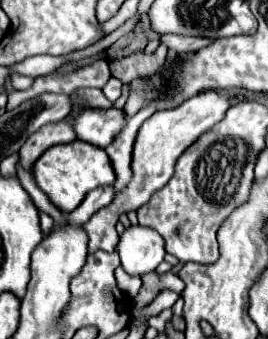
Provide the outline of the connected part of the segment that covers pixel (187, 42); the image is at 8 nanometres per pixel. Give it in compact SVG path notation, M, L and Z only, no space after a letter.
M166 34L160 38L170 48L170 54L188 54L188 52L198 52L206 46L210 46L214 40L212 38L200 38L200 36L182 36L182 34Z

